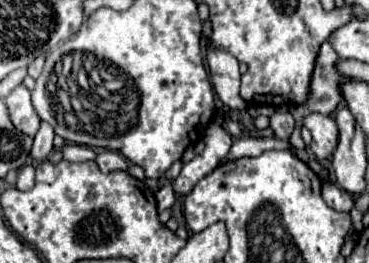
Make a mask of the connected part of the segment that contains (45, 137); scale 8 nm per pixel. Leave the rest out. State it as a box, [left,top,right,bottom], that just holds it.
[32,121,54,161]

